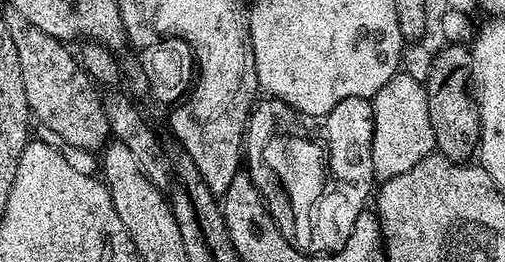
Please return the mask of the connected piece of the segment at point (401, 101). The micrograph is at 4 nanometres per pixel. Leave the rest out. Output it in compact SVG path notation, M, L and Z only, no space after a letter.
M396 72L371 100L374 133L370 152L376 180L385 181L408 172L436 150L433 126L429 118L424 82L414 79L407 72Z

